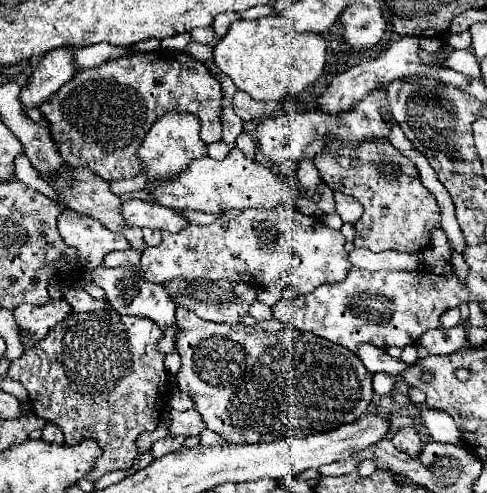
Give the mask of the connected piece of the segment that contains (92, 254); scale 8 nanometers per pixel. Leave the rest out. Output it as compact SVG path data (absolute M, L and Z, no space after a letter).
M68 207L58 219L58 229L64 241L78 249L80 263L86 271L96 269L108 253L130 249L130 243L122 235L106 229L96 219L70 211Z

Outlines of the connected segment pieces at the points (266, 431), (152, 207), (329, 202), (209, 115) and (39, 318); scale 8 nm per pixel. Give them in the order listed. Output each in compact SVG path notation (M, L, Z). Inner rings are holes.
M184 307L176 309L176 319L178 319L176 347L178 347L178 353L182 357L182 367L180 367L178 377L176 377L178 387L186 395L190 395L190 399L194 401L194 409L202 415L206 429L218 433L220 437L228 439L230 443L258 443L258 439L284 439L286 435L314 435L314 431L330 431L330 427L340 427L342 423L350 423L354 419L360 419L366 413L367 405L374 395L373 374L366 371L364 363L352 351L346 351L344 347L338 347L336 343L330 343L326 339L318 339L316 335L296 331L296 329L282 329L282 331L272 333L272 331L264 331L258 325L248 327L244 323L234 323L234 325L208 323L208 321L202 321L192 311L186 311Z
M140 199L126 201L122 205L122 215L124 215L126 223L142 227L142 229L150 227L150 229L178 233L188 225L186 217L180 215L178 211L162 207L162 205L156 205L156 203L140 201Z
M320 183L320 187L314 191L314 203L322 213L334 213L334 191L326 187L326 183Z
M158 49L124 55L98 67L82 69L38 109L46 117L52 139L68 165L90 167L106 181L120 181L132 179L142 171L136 155L138 147L152 123L164 113L194 113L202 121L202 141L220 141L220 99L220 83L202 61L182 51Z
M50 299L50 303L42 307L34 305L22 305L14 311L16 325L20 333L26 333L22 345L34 347L40 339L46 337L46 333L66 317L66 311L72 309L64 299Z

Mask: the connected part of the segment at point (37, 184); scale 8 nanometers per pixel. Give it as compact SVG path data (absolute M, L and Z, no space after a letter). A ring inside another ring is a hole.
M18 153L18 155L16 155L16 177L18 177L22 183L30 185L32 189L44 193L46 197L58 201L58 193L56 193L44 179L38 177L36 169L30 165L30 161L28 161L28 157L26 157L24 153Z

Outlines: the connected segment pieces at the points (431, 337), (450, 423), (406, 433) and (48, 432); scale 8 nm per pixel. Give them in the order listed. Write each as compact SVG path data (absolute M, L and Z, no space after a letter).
M458 323L452 329L430 329L418 339L418 361L428 355L450 355L466 345L466 329Z
M421 409L422 419L428 431L428 437L436 443L452 443L452 445L464 445L460 429L456 427L454 419L446 415L444 411L436 409Z
M405 427L398 430L392 440L394 445L396 445L396 449L404 451L412 459L420 455L422 445L424 445L422 439L420 439L420 435L418 435L418 432L413 427Z
M46 423L42 429L42 439L48 443L64 443L64 435L62 429L56 427L54 423Z

